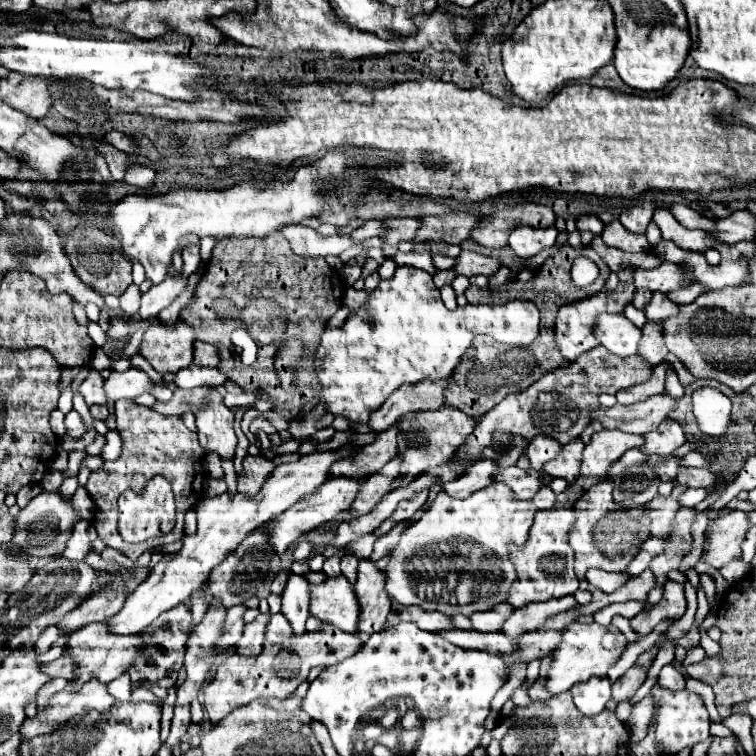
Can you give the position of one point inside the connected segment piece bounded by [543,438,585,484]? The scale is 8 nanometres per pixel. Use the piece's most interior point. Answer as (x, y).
(567, 463)

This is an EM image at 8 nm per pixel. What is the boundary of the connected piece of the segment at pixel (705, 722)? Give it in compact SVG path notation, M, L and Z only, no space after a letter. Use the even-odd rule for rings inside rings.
M659 684L653 686L653 722L657 726L657 744L661 744L665 754L675 754L687 746L693 746L709 736L709 712L699 694L689 690L663 690Z

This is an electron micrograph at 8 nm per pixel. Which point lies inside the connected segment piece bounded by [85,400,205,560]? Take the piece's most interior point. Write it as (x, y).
(150, 440)

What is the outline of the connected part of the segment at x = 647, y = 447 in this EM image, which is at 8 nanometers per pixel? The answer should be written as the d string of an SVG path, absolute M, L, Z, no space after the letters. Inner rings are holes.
M667 420L663 422L663 426L659 426L659 430L645 434L643 446L639 446L639 450L643 450L645 454L663 456L663 454L673 454L673 450L679 448L681 444L685 444L685 434L681 424L675 420Z

